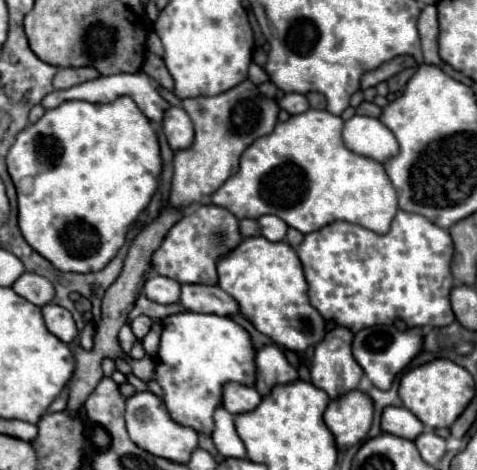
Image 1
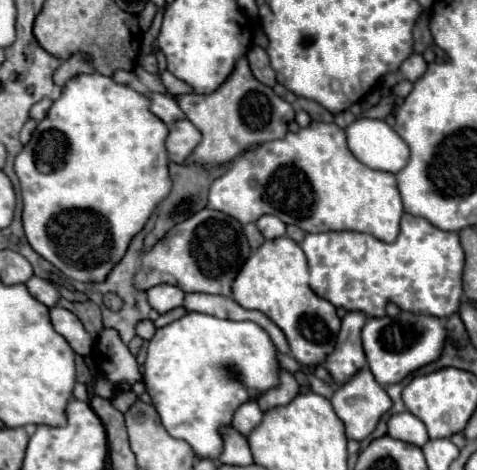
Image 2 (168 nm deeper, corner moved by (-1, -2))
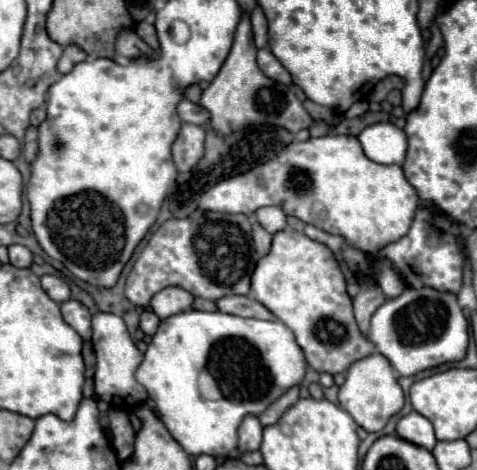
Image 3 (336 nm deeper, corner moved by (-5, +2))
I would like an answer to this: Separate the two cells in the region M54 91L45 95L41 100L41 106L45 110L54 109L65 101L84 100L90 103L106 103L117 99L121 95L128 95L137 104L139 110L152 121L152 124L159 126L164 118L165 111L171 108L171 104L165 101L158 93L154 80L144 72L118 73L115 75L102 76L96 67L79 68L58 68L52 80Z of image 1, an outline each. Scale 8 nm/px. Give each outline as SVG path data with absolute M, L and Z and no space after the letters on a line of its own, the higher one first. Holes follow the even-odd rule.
M96 67L58 68L57 73L53 77L52 84L54 90L64 90L93 79L98 79L99 77L102 77L102 75Z
M144 72L137 73L118 73L115 75L102 76L98 79L93 79L89 82L81 83L75 87L64 90L54 90L53 92L45 95L45 98L41 100L41 106L45 110L54 109L58 105L65 101L70 100L84 100L90 103L106 103L117 99L121 95L128 95L129 98L133 99L133 102L137 104L139 110L152 121L152 124L159 126L164 118L165 111L171 108L171 104L165 101L160 93L158 93L157 85L154 80L146 75Z

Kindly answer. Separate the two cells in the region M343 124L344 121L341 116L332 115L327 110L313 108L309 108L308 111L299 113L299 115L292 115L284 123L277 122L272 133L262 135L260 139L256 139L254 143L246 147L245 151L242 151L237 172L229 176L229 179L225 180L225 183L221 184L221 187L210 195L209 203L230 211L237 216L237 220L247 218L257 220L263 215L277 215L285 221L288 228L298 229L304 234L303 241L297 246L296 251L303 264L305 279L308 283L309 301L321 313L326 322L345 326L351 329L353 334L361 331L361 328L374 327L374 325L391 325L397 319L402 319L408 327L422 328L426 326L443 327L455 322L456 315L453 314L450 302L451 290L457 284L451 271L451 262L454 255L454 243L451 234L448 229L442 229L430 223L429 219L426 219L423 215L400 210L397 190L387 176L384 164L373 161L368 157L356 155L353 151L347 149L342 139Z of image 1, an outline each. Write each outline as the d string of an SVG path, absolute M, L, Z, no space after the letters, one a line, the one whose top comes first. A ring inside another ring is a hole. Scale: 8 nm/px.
M313 108L292 115L284 123L277 122L272 133L262 135L242 151L237 172L210 195L209 203L230 211L237 220L277 215L288 228L298 229L303 234L322 229L334 221L347 221L386 235L397 210L400 210L397 190L387 176L384 164L347 149L342 139L343 124L341 116Z
M397 210L386 235L347 221L334 221L322 229L304 234L296 251L303 264L311 305L326 322L345 326L353 334L361 328L391 325L397 319L402 319L408 327L422 328L443 327L456 320L450 302L451 290L457 284L451 271L454 243L448 229L437 227L423 215Z

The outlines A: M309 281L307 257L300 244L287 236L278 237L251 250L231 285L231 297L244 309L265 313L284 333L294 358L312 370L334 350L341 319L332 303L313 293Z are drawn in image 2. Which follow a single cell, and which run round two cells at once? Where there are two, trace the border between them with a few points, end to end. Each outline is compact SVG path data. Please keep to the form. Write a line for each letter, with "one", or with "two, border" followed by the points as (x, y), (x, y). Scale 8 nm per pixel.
A: one

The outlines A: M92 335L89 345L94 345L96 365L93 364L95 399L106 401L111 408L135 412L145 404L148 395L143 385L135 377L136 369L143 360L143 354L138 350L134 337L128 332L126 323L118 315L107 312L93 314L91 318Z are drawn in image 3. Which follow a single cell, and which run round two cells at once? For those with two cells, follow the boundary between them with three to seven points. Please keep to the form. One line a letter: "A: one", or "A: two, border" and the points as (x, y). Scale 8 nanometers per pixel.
A: one

